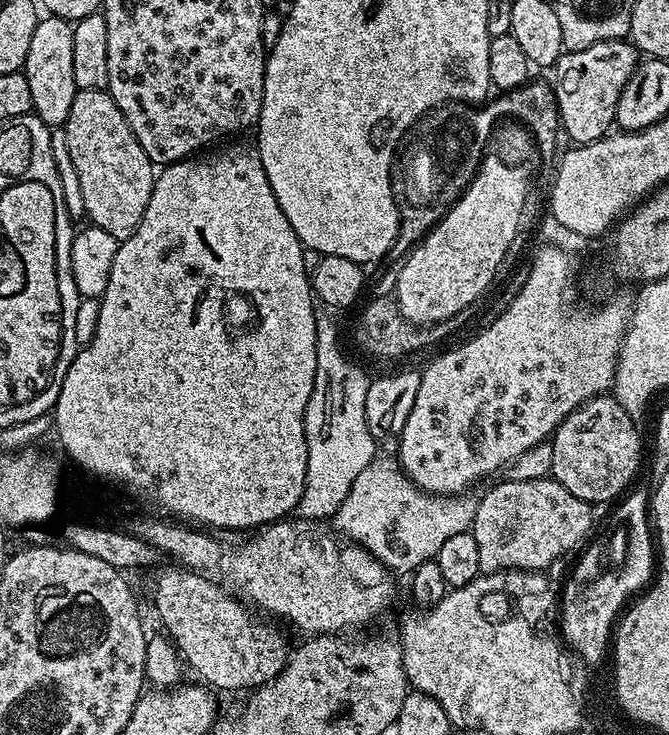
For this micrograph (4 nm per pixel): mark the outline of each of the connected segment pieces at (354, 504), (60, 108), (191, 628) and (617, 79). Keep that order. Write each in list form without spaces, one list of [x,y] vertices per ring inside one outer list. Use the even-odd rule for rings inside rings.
[[[377,458],[370,466],[366,466],[366,470],[362,470],[362,474],[358,474],[358,478],[354,478],[350,494],[346,494],[342,506],[338,506],[336,511],[335,531],[345,541],[365,548],[374,559],[385,564],[389,572],[411,574],[418,566],[422,566],[422,562],[436,559],[438,550],[442,550],[443,544],[451,536],[471,529],[477,503],[477,497],[472,497],[472,494],[435,496],[433,492],[423,492],[415,482],[408,479],[408,475],[395,459]]]
[[[45,15],[34,29],[34,39],[30,42],[30,54],[26,54],[23,74],[26,82],[30,82],[30,98],[32,112],[49,126],[62,126],[70,114],[70,106],[74,106],[74,98],[78,91],[74,82],[74,34],[73,25],[60,16]]]
[[[183,566],[168,567],[172,568],[159,569],[152,600],[161,622],[168,627],[167,639],[175,644],[183,663],[187,667],[189,664],[205,685],[216,690],[225,688],[228,692],[239,688],[251,690],[270,682],[284,669],[290,643],[275,628],[275,623],[264,625],[249,605],[229,594],[216,581]]]
[[[627,39],[603,40],[594,46],[586,46],[586,50],[577,52],[565,51],[554,65],[556,80],[554,87],[558,98],[558,110],[560,111],[560,127],[563,135],[572,139],[573,145],[593,144],[595,140],[601,140],[603,136],[613,131],[618,110],[618,98],[626,86],[626,82],[634,74],[638,63],[636,47]]]

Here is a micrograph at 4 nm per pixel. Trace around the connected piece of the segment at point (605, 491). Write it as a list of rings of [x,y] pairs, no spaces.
[[[605,394],[587,400],[560,423],[550,437],[554,462],[551,479],[557,480],[574,498],[599,506],[612,500],[640,468],[640,432],[637,421],[622,410],[615,395]]]

